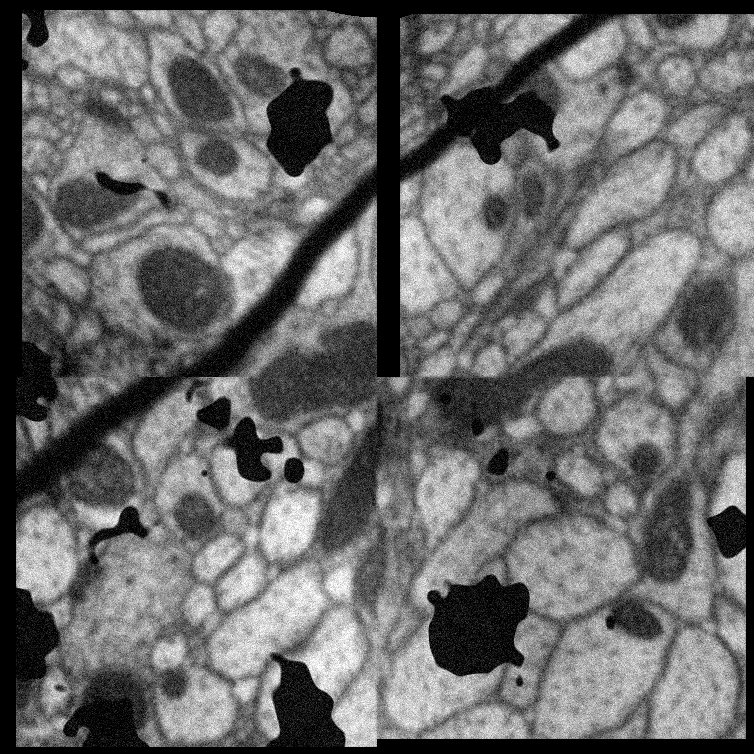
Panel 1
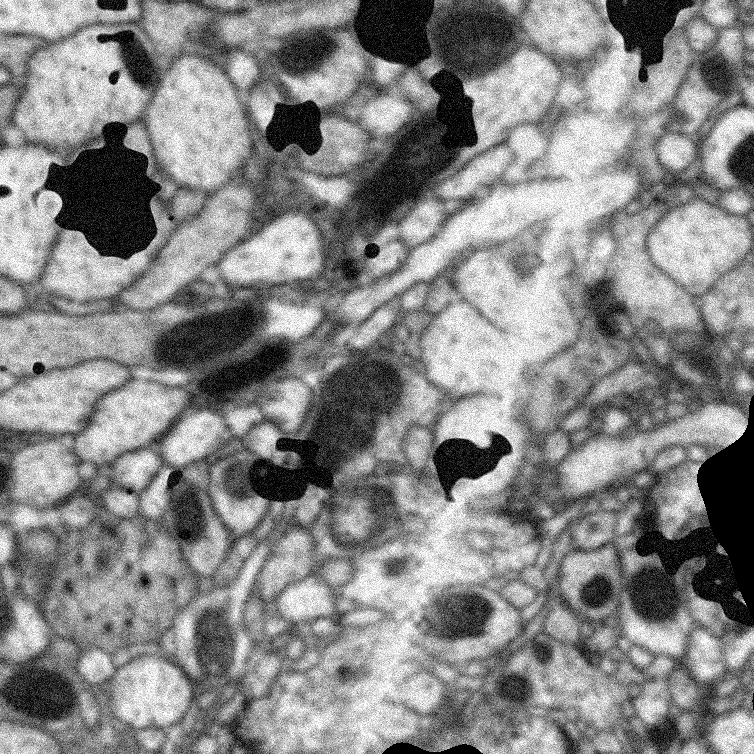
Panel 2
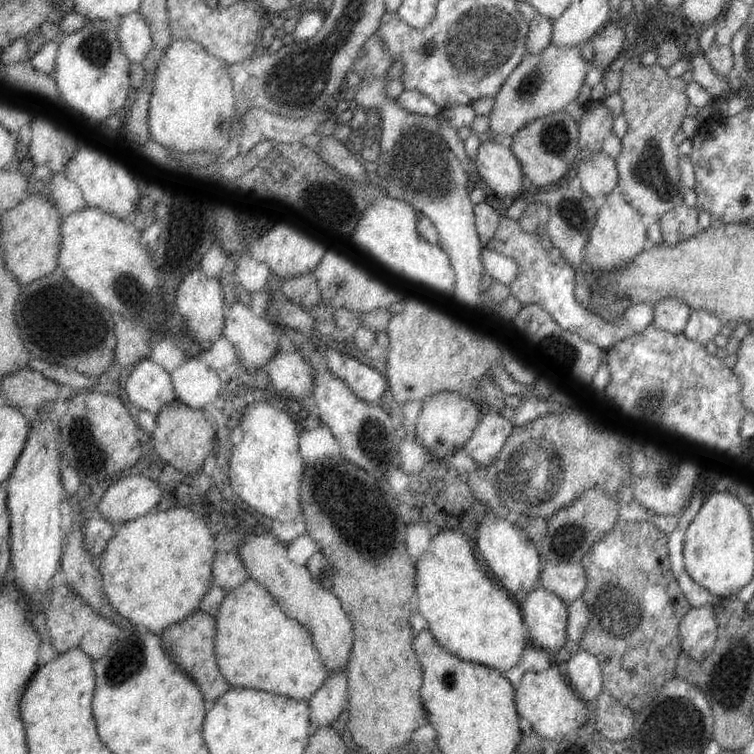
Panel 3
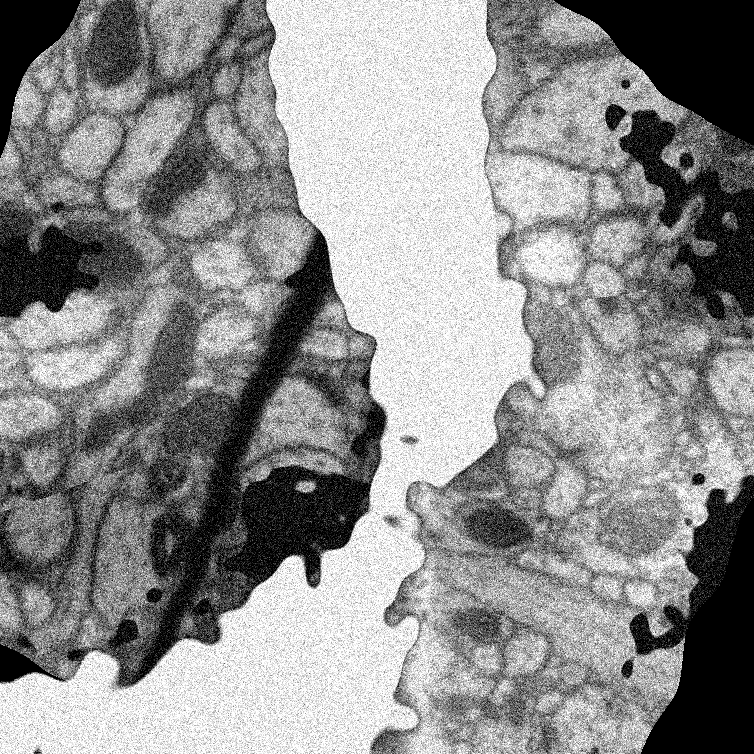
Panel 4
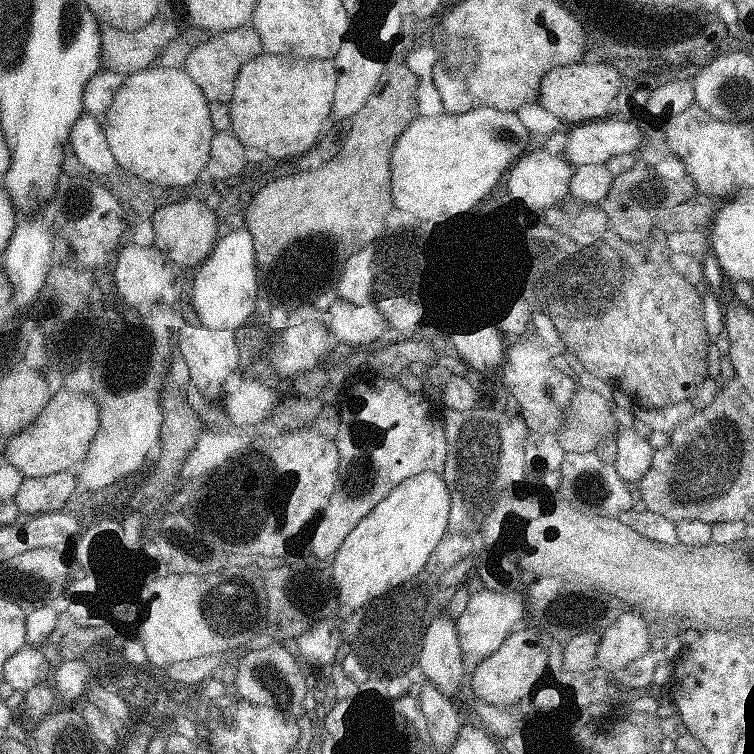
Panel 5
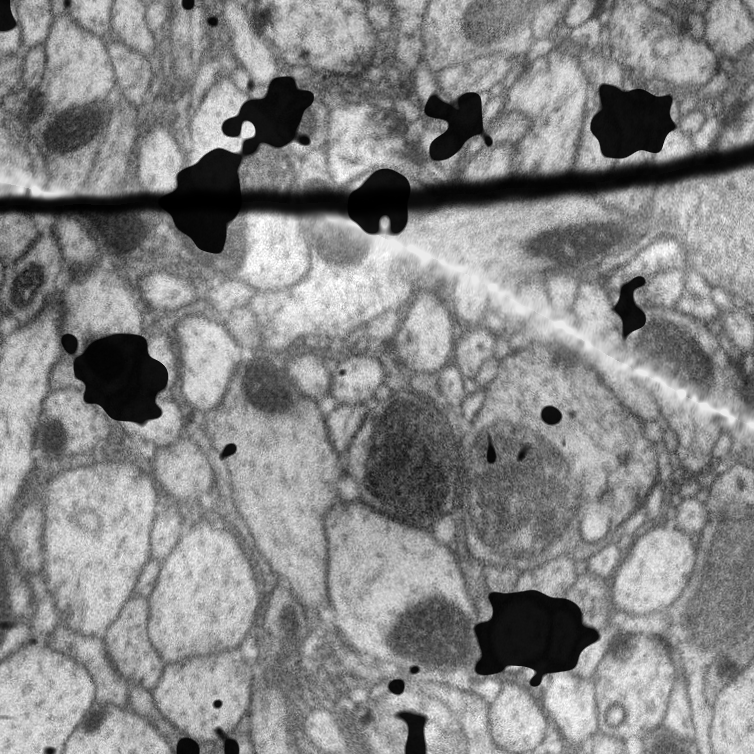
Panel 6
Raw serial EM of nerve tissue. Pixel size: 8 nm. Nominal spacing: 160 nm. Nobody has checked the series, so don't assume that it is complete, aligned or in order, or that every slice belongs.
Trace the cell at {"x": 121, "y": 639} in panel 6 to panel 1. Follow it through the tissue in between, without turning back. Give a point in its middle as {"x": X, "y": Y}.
{"x": 530, "y": 639}

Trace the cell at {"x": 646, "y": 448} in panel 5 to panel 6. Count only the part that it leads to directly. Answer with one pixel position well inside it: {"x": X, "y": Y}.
{"x": 594, "y": 308}

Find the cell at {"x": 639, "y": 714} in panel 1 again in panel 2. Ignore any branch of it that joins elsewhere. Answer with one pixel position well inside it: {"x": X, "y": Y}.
{"x": 13, "y": 52}

